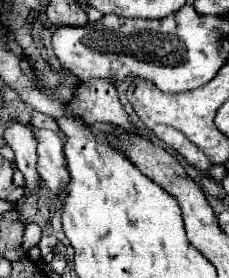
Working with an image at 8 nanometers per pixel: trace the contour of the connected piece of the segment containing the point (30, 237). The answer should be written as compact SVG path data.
M27 224L25 236L23 236L23 246L29 250L31 246L39 244L39 240L41 240L41 228L37 224Z

